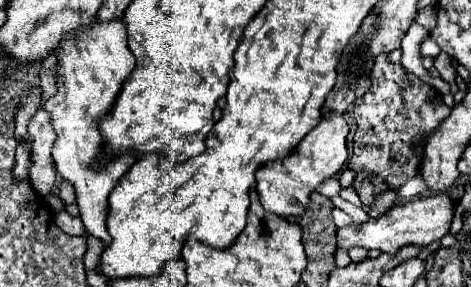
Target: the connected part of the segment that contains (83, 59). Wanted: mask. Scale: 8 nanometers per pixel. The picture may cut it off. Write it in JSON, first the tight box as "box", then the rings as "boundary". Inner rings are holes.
{"box":[42,20,136,246],"boundary":[[[96,20],[90,28],[74,36],[66,36],[62,48],[58,50],[58,94],[48,98],[42,108],[52,116],[52,126],[58,136],[52,158],[56,170],[64,180],[72,182],[76,190],[76,204],[80,208],[80,218],[86,232],[102,240],[104,246],[110,244],[110,234],[106,230],[108,216],[108,196],[120,176],[136,162],[136,150],[122,152],[118,156],[106,156],[104,138],[100,134],[100,120],[110,112],[114,100],[118,98],[124,80],[132,74],[136,60],[126,44],[124,22],[100,22]],[[100,164],[100,166],[96,166]]]}

